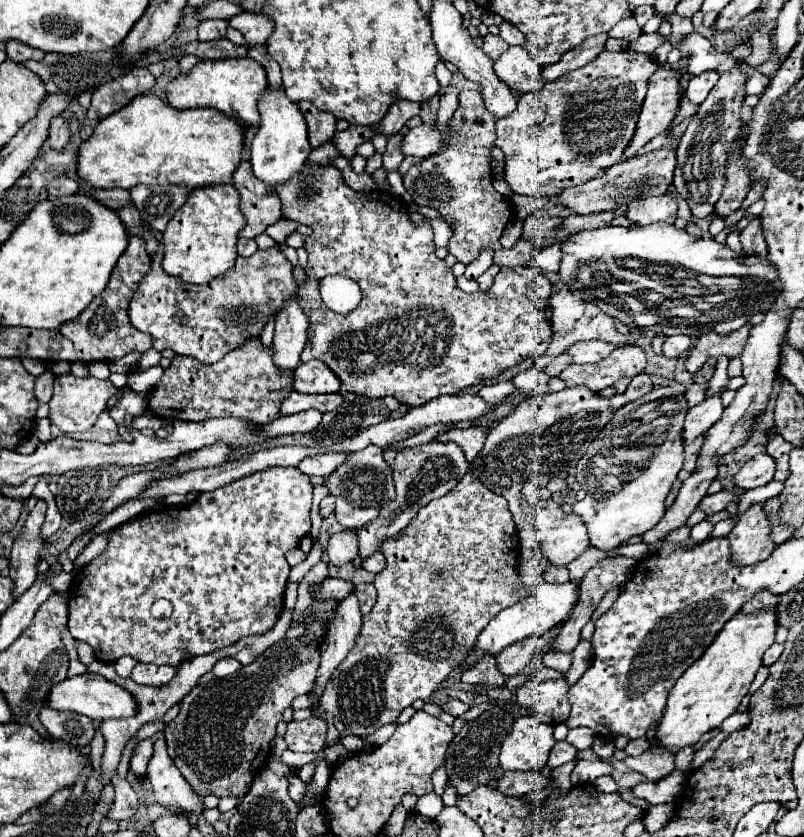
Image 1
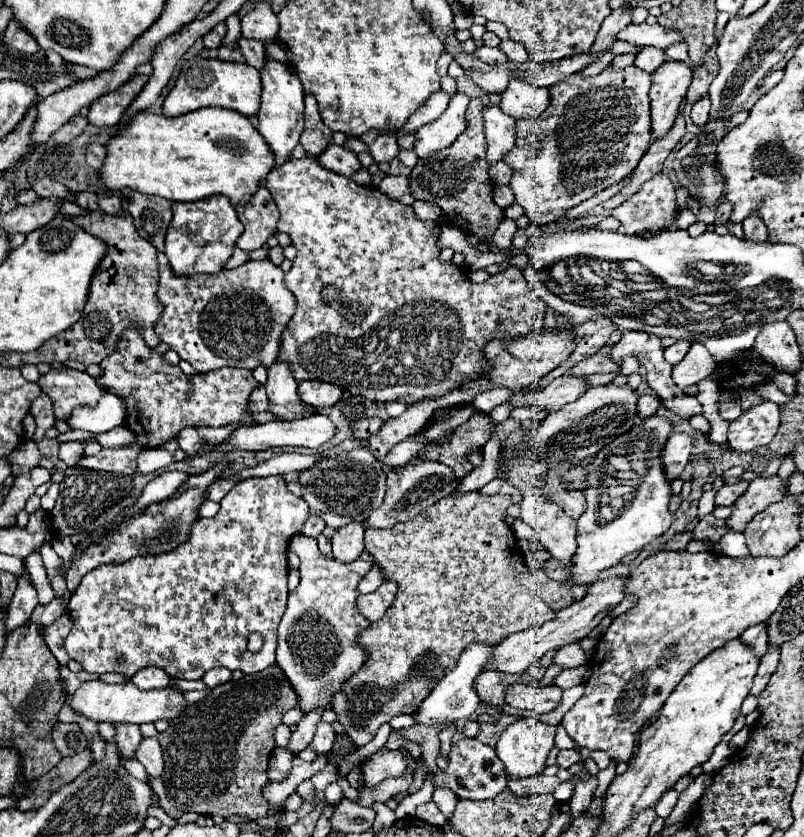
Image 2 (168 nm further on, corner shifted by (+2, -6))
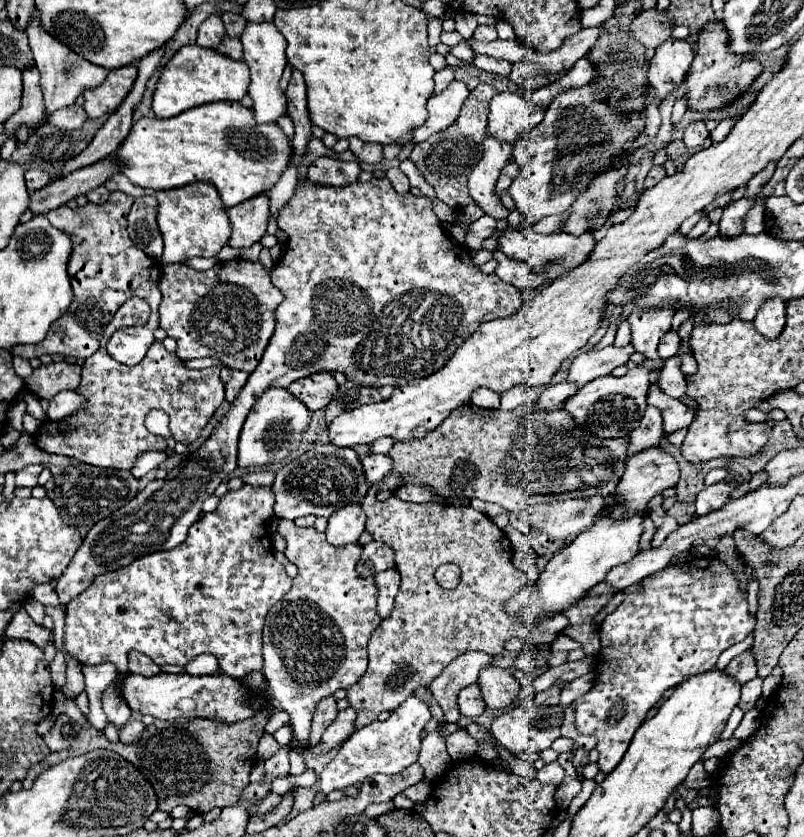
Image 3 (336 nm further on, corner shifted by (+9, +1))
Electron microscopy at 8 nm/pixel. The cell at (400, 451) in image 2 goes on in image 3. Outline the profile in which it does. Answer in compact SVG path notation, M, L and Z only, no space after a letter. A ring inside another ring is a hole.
M371 453L371 455L367 455L363 459L363 469L365 469L367 481L375 483L375 481L383 479L387 475L387 471L391 471L389 461L391 461L391 457L383 455L383 453Z

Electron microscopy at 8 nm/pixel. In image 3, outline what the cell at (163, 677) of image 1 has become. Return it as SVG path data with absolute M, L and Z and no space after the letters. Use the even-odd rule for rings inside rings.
M131 651L129 653L129 671L139 673L143 677L153 677L161 671L161 667L155 665L155 661L151 661L147 655L143 655L139 651Z

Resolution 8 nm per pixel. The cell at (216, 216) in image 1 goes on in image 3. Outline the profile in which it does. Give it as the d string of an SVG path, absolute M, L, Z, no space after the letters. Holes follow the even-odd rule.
M191 183L179 189L157 191L159 213L157 223L165 239L163 263L185 263L193 257L215 257L231 237L231 221L211 183Z

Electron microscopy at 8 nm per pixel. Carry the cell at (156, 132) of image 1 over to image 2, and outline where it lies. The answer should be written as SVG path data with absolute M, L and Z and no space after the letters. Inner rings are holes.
M206 108L194 114L184 114L182 118L166 118L150 112L138 112L134 120L112 136L106 144L106 162L100 172L100 180L108 190L132 188L142 194L162 196L170 202L194 202L214 194L224 194L230 198L232 206L250 202L250 196L258 190L260 182L274 168L274 154L250 120L234 110Z

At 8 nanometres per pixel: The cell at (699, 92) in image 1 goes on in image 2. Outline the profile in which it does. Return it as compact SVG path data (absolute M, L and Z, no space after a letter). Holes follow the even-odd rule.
M702 96L702 98L692 106L690 118L692 118L692 122L694 122L696 126L704 128L706 122L708 122L708 112L710 112L710 98L708 98L708 96Z

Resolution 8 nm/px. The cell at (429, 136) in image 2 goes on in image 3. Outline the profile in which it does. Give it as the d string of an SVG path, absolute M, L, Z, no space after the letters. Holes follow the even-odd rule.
M453 81L443 93L429 97L427 101L429 119L423 125L413 129L413 141L421 143L427 137L447 129L459 117L459 111L467 95L469 95L469 89L461 81Z

